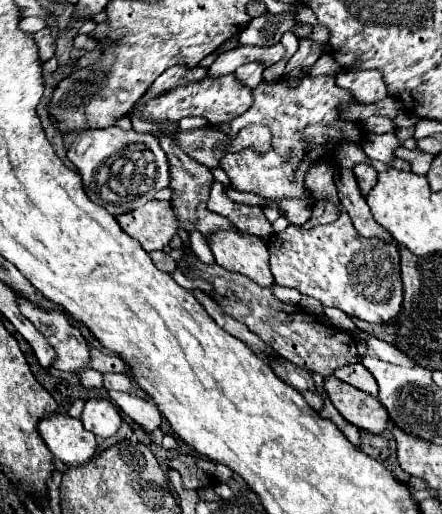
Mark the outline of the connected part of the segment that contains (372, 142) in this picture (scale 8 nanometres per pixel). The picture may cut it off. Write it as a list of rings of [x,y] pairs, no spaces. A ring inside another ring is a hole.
[[[384,133],[384,135],[366,135],[362,141],[362,149],[370,159],[378,159],[382,163],[390,163],[396,159],[394,151],[400,147],[398,139],[394,133]]]

